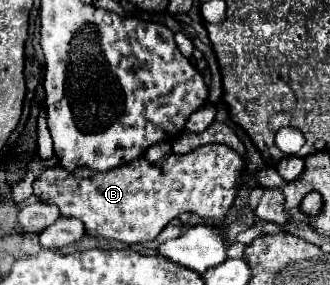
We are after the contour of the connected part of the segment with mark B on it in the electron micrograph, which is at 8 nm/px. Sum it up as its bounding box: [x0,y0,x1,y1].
[34,145,242,245]

